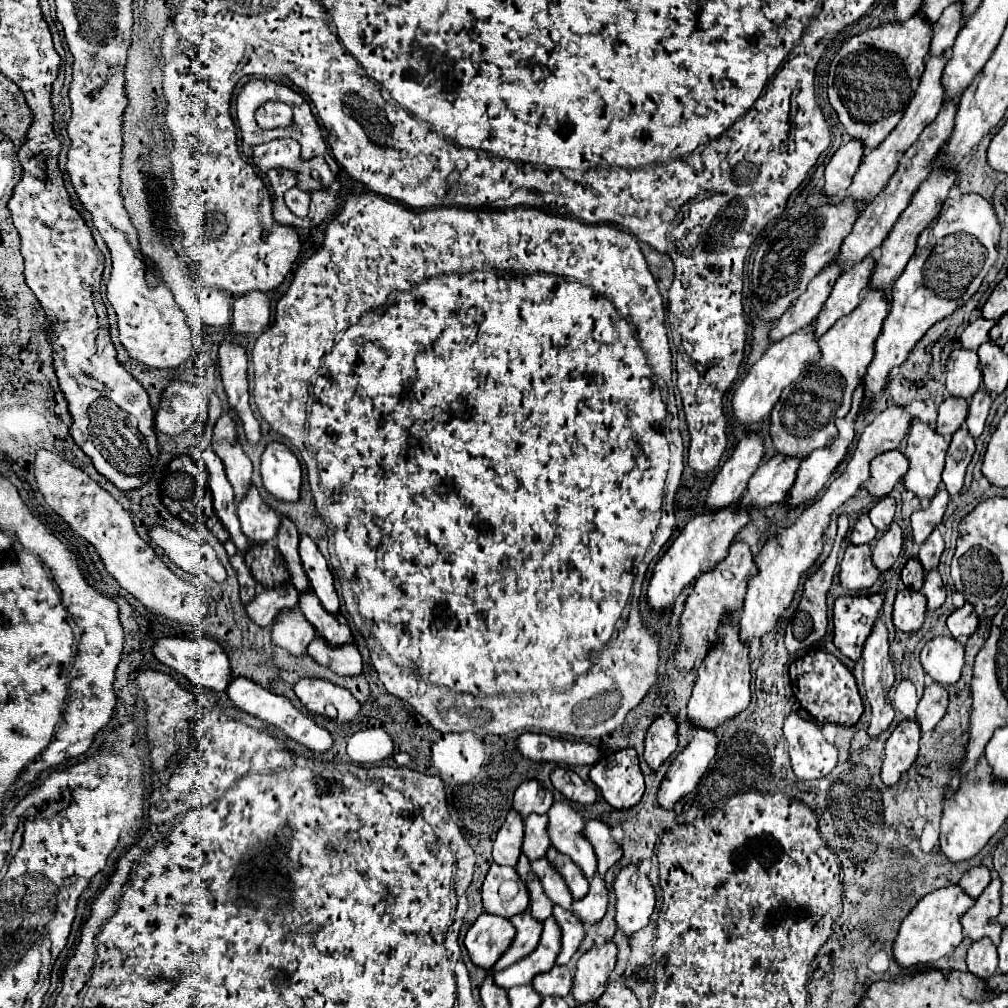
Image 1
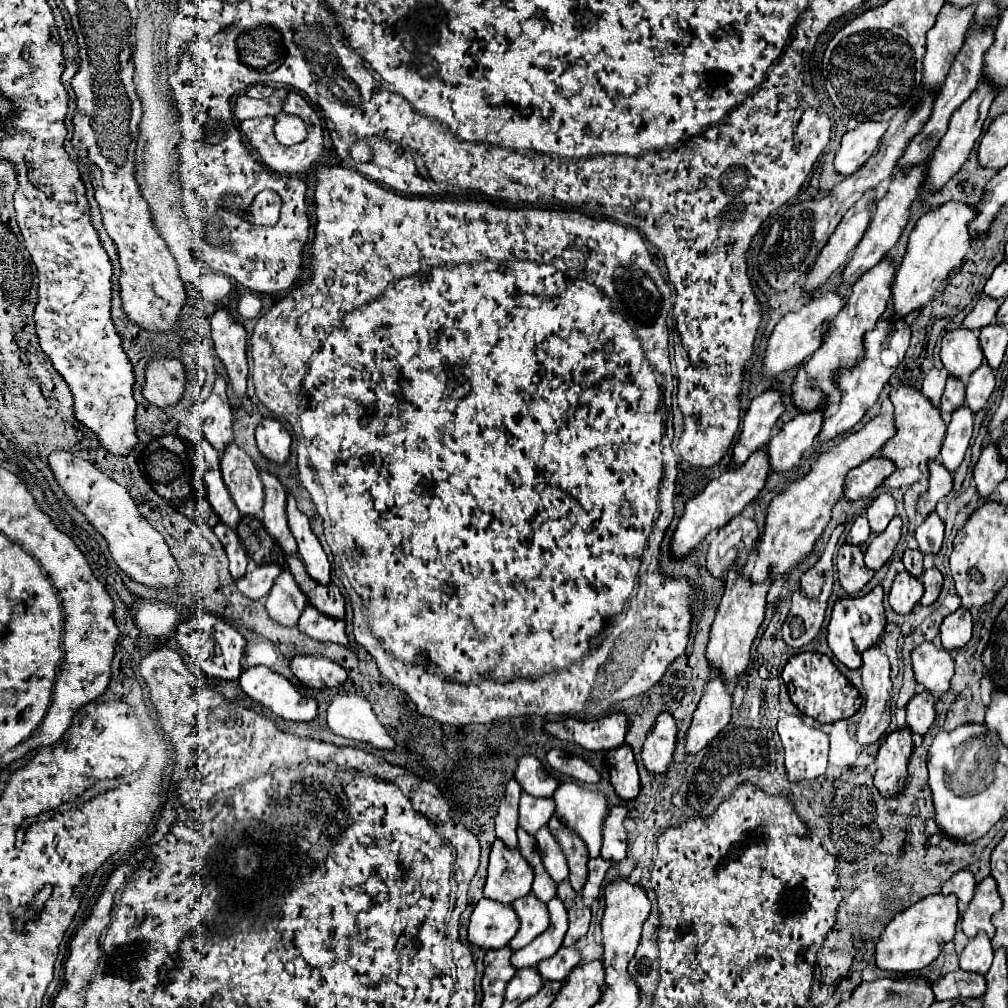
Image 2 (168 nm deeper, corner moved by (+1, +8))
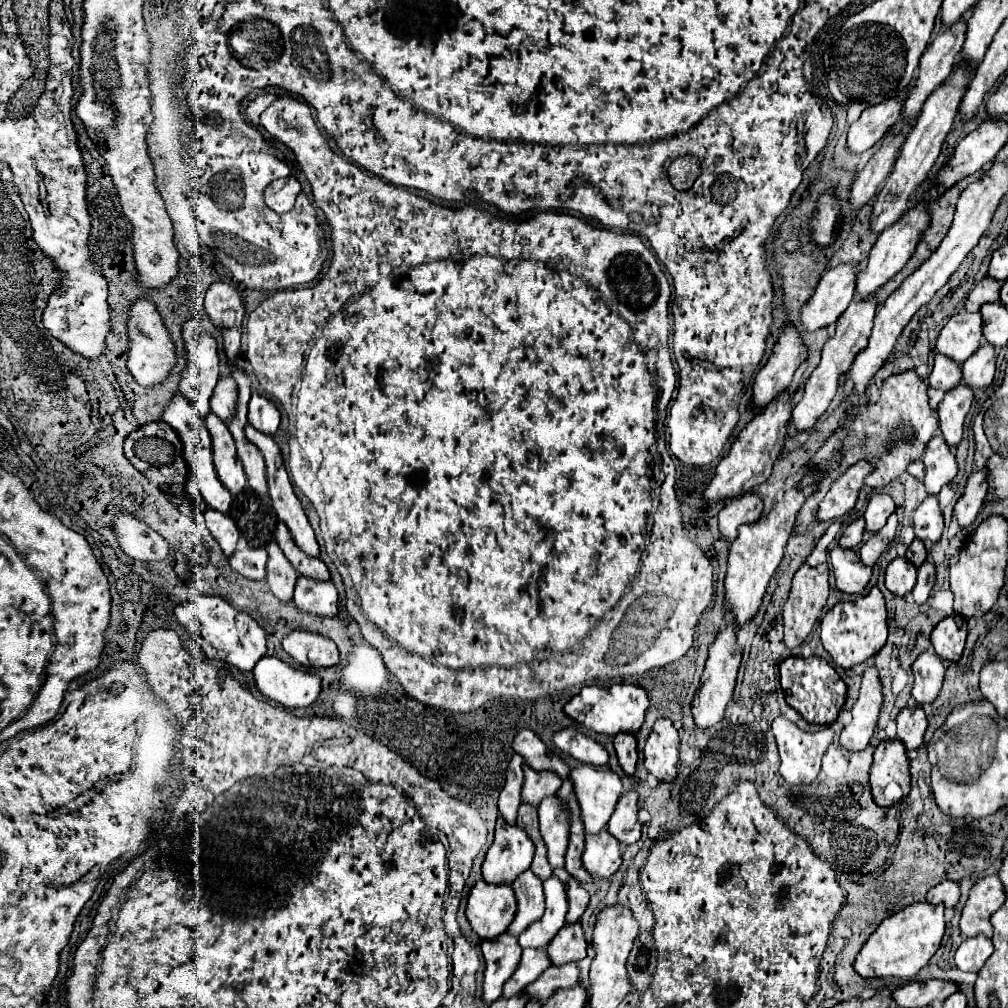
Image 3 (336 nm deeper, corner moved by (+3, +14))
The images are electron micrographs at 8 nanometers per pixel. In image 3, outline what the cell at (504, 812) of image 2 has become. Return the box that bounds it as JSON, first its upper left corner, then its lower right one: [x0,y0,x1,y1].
[498,753,524,825]

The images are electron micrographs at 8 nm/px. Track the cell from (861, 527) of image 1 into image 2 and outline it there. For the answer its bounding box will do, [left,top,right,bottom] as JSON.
[846,515,870,545]

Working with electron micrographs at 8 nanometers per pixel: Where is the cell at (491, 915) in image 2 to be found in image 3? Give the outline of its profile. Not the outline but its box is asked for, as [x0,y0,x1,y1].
[466,881,516,939]

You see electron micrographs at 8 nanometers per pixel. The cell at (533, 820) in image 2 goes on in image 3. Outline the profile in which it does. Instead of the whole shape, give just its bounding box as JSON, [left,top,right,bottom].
[522,763,562,805]

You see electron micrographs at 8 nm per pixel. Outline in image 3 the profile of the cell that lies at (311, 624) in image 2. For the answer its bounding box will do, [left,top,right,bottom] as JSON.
[292,575,338,617]

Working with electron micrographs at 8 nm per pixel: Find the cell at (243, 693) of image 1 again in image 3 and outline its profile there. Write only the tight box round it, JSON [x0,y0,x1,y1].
[254,657,320,707]

